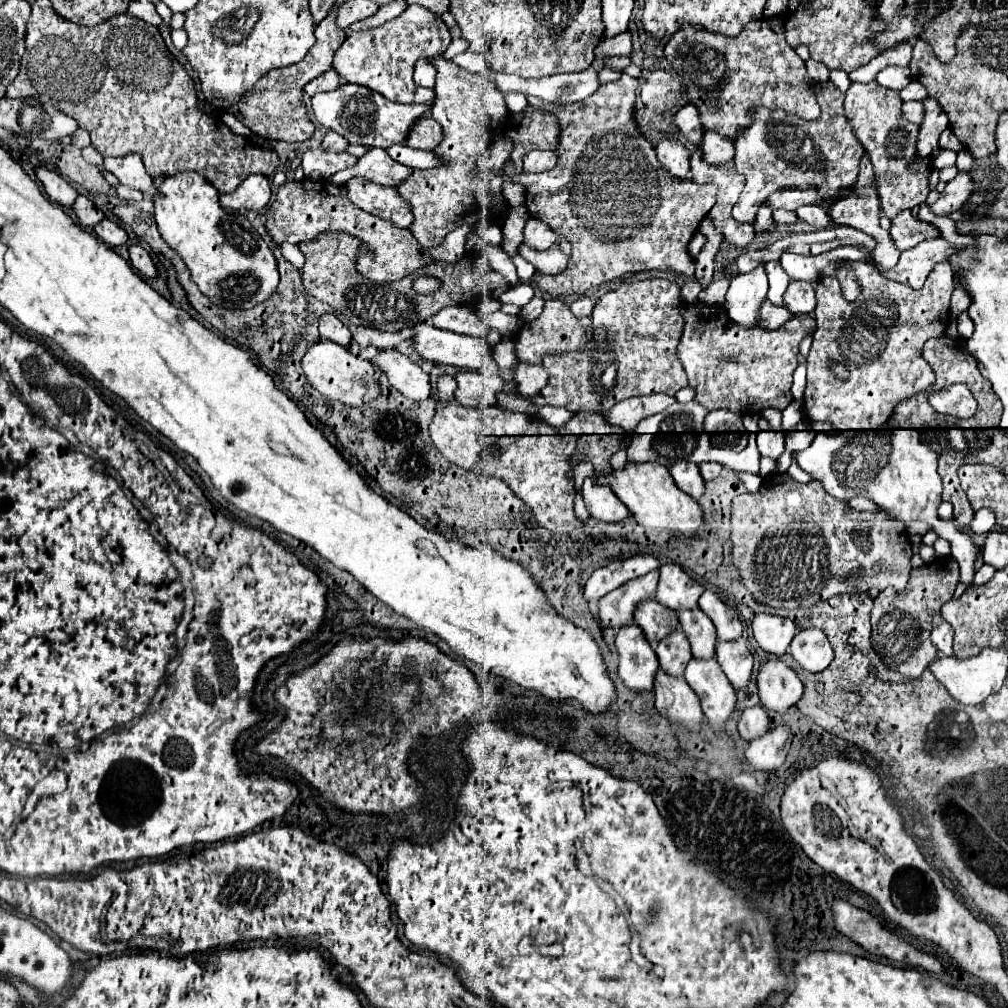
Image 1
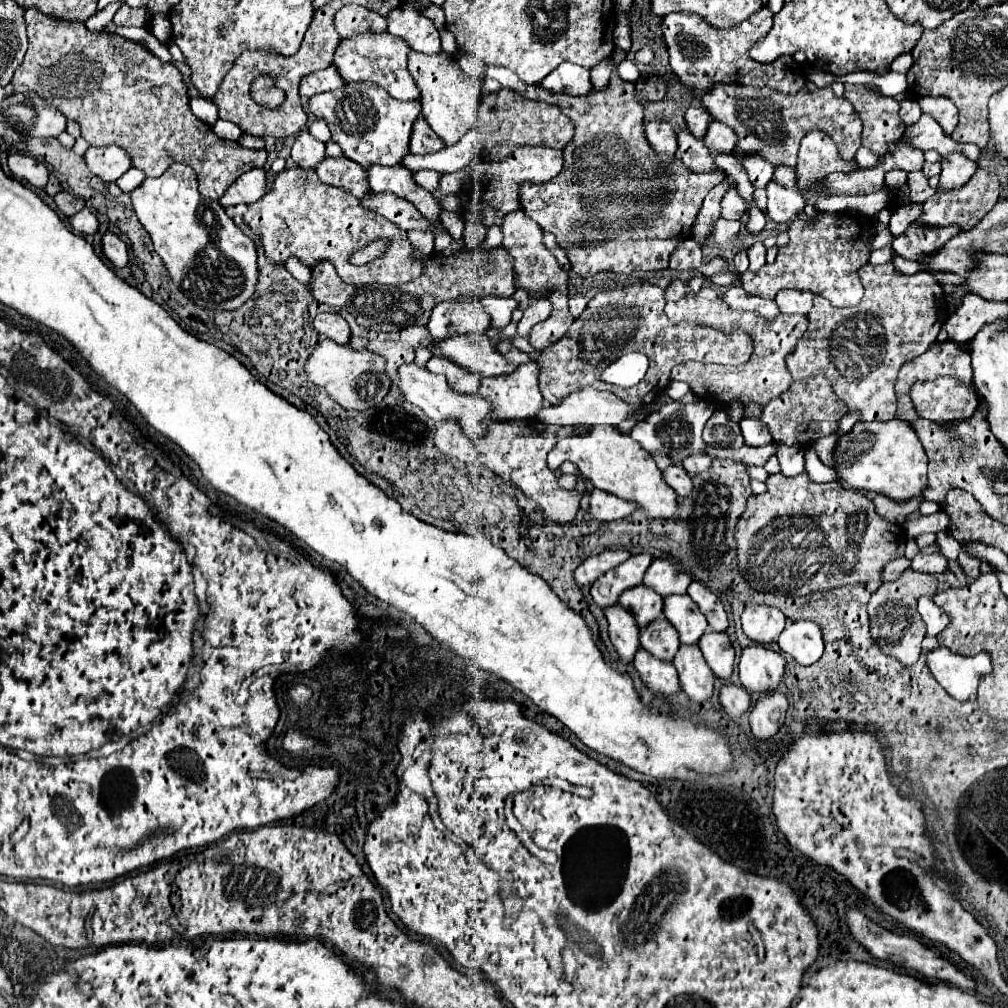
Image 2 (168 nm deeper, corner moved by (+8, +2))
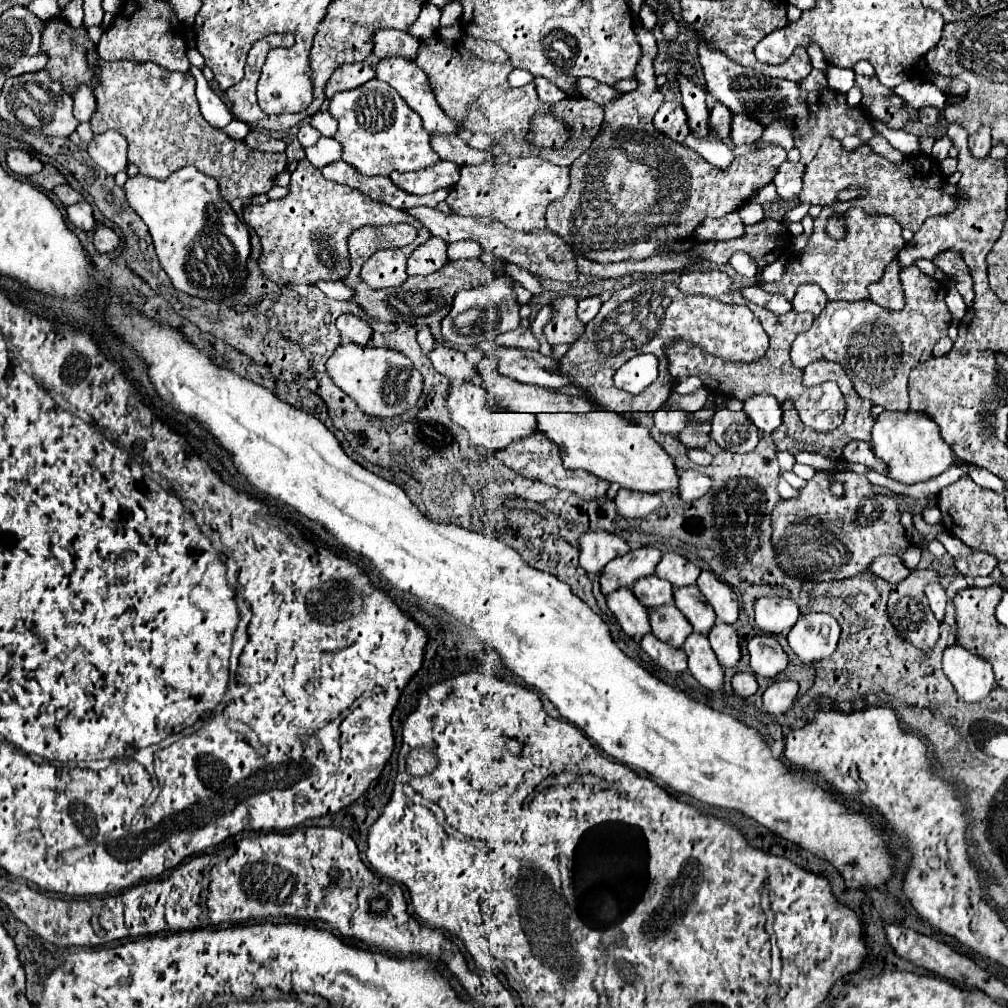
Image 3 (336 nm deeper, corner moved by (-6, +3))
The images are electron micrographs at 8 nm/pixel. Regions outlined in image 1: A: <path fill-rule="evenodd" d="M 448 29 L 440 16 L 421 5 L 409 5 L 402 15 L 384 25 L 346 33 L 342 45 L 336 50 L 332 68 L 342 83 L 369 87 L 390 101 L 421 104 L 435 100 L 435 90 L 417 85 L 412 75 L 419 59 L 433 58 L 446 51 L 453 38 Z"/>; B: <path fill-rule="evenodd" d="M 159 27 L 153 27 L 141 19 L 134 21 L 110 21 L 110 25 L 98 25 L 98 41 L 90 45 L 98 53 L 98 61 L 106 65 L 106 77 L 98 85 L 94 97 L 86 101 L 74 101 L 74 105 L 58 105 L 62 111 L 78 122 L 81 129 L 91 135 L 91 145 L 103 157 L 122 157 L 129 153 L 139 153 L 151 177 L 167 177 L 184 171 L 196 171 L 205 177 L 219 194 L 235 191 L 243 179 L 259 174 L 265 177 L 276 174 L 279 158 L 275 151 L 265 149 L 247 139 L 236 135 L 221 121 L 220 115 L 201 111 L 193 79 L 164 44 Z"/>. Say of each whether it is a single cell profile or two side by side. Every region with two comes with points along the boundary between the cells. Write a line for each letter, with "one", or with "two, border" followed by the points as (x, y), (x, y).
A: one
B: one

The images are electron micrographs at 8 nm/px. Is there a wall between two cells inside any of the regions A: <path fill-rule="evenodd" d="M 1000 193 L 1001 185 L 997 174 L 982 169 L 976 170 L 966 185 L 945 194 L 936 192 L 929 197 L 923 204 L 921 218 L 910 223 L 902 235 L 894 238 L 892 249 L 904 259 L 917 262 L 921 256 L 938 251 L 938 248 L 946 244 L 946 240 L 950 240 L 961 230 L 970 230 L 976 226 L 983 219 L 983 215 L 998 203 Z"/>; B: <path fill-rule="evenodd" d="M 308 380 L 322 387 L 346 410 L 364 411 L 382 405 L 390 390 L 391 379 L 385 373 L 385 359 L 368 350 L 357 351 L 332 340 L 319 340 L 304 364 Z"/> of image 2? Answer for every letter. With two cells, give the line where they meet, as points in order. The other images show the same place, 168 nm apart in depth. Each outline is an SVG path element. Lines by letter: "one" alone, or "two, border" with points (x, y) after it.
A: two, border (916, 221), (938, 226), (955, 223), (961, 229)
B: one

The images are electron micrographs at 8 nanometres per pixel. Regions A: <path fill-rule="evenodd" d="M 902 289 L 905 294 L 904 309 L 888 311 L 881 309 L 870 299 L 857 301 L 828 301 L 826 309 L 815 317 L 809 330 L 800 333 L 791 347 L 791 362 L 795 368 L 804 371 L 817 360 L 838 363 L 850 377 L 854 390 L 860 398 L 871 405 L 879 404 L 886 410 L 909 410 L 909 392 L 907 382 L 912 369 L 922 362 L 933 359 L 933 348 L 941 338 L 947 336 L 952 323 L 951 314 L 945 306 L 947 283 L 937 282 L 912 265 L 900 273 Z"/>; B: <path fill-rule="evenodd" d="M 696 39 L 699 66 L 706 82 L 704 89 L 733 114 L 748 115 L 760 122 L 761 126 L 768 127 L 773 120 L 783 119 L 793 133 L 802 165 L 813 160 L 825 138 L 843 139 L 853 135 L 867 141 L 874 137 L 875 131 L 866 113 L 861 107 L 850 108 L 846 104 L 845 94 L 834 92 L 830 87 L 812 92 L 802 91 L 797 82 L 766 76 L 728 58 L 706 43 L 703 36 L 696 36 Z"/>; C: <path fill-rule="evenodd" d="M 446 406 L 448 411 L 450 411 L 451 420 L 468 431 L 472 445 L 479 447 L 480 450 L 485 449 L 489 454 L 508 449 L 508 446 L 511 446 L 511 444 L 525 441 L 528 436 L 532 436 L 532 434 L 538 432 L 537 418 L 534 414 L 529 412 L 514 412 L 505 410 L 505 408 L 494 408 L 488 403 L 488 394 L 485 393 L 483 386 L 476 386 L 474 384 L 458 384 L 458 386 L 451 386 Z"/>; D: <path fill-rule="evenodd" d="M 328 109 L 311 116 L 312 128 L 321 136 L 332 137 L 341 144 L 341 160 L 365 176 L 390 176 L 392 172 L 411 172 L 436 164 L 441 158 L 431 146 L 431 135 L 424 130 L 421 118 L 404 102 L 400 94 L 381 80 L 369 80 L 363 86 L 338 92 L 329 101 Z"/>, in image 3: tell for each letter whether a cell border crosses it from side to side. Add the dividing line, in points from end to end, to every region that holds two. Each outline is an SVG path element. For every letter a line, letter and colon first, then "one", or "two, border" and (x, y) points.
A: one
B: one
C: one
D: two, border (328, 109), (337, 122), (332, 136)

